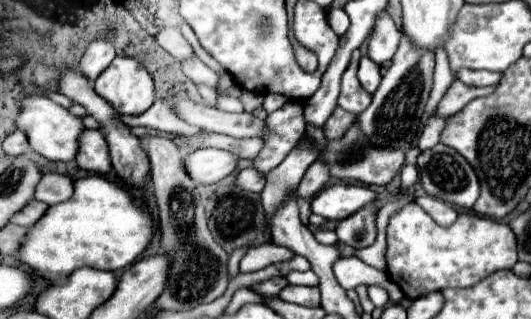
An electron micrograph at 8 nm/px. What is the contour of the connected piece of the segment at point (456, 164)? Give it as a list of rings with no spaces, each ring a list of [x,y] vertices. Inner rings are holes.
[[[436,144],[434,148],[424,150],[418,156],[418,166],[420,166],[422,188],[430,196],[436,196],[444,202],[450,202],[450,204],[456,204],[462,208],[472,208],[476,198],[480,196],[480,184],[478,184],[476,172],[472,170],[470,162],[464,156],[460,156],[456,150],[448,148],[446,144]]]

